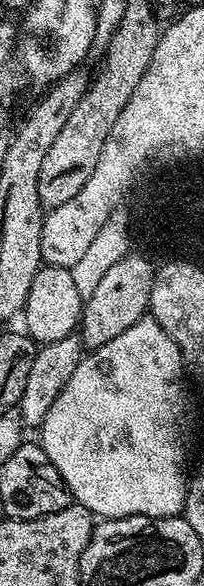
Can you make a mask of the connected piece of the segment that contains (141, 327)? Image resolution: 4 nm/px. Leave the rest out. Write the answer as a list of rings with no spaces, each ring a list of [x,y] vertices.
[[[143,318],[136,322],[136,326],[128,326],[124,334],[112,338],[104,346],[93,349],[83,355],[82,361],[76,366],[76,374],[68,378],[68,386],[60,390],[56,402],[52,402],[52,410],[40,425],[40,443],[52,458],[52,466],[60,470],[60,478],[64,478],[70,487],[70,495],[77,503],[98,518],[117,518],[119,516],[176,516],[186,507],[186,490],[188,487],[188,471],[186,472],[186,452],[182,447],[186,444],[186,380],[182,351],[176,346],[171,336],[158,325],[153,318]]]

